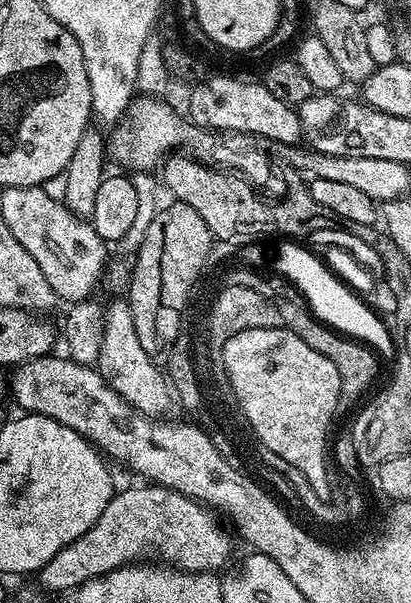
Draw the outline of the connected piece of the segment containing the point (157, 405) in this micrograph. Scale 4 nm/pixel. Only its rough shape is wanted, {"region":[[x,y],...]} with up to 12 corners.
{"region":[[128,300],[105,310],[95,368],[140,413],[175,405],[162,366],[135,336]]}

